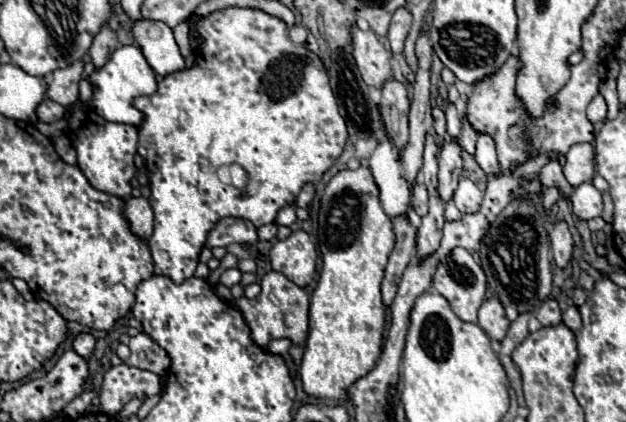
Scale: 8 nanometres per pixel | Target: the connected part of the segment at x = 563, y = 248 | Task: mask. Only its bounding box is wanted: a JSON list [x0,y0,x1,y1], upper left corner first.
[550,220,574,268]

